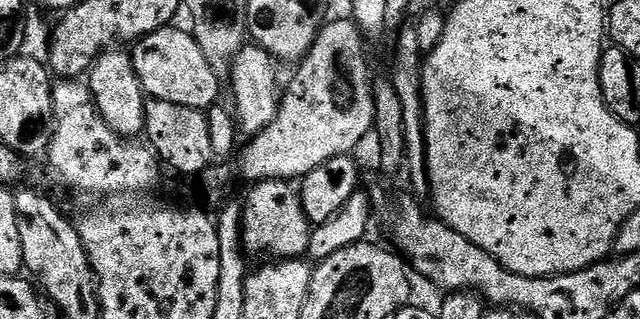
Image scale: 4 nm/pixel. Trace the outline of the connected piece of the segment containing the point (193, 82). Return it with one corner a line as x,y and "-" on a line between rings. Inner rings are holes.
175,25
164,26
131,47
134,72
138,72
138,80
148,98
170,100
170,104
182,104
186,108
207,112
217,105
221,86
193,35
187,29
176,29

